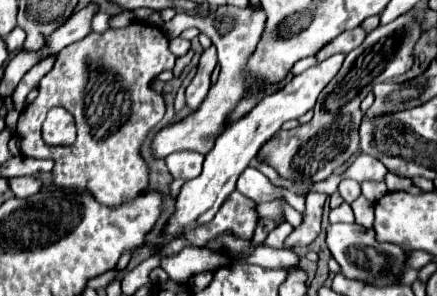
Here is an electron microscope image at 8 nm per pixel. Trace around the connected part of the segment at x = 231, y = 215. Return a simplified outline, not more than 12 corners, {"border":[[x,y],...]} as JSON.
{"border":[[234,191],[210,223],[184,237],[204,245],[230,229],[250,239],[258,221],[256,203]]}

